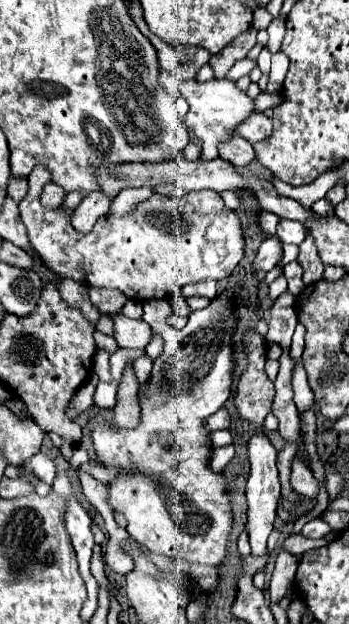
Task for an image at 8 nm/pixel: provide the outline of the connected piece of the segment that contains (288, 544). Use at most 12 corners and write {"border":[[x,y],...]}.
{"border":[[292,533],[284,539],[282,549],[292,555],[316,549],[326,539],[308,539]]}

